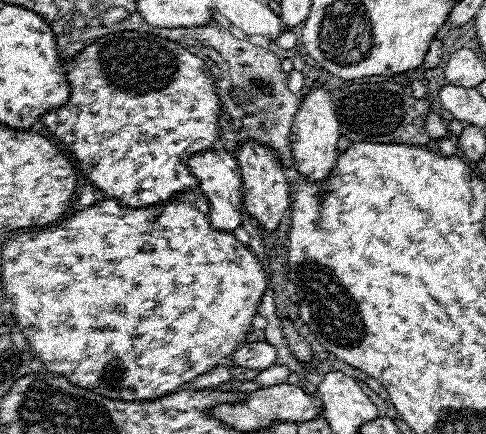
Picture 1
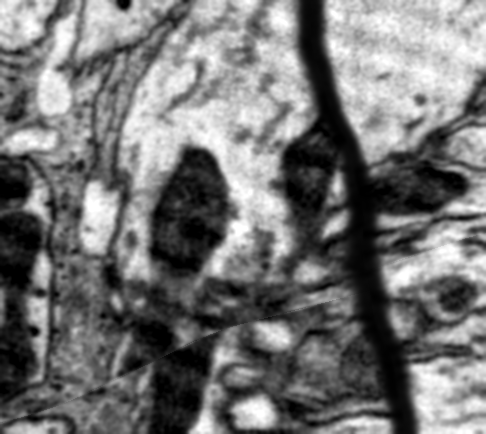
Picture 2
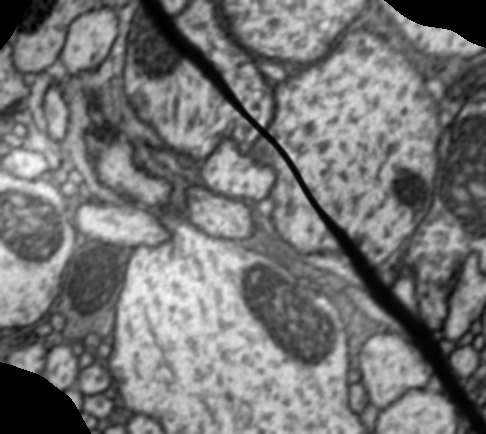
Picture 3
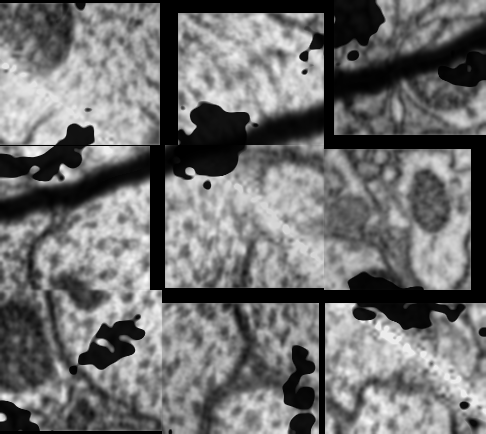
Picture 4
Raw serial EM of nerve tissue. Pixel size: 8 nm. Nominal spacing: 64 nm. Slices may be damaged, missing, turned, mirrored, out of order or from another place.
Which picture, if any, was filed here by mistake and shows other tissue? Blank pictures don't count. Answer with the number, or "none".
2

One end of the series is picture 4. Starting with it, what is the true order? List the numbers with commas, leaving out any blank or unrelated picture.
4, 1, 3

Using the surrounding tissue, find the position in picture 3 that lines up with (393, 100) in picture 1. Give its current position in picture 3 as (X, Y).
(82, 297)

